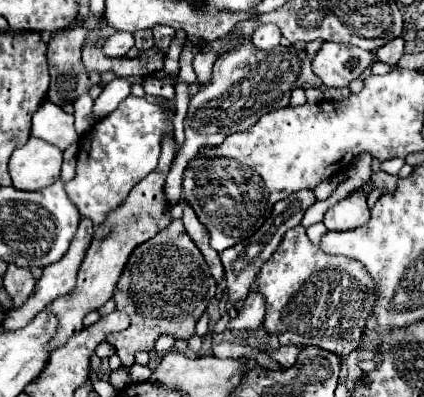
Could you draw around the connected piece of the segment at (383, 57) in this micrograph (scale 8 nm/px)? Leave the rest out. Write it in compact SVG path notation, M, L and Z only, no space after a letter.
M395 38L395 40L391 40L391 42L387 42L385 46L381 46L377 52L375 52L375 56L377 56L377 60L381 60L381 62L385 62L385 64L397 64L397 60L403 56L403 38Z

